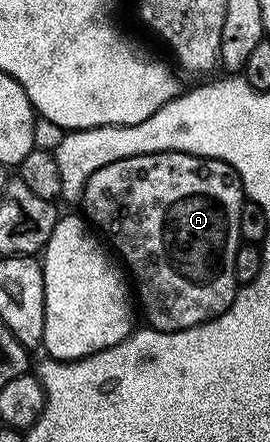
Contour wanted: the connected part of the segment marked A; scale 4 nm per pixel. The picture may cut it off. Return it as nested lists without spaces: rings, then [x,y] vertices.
[[[155,152],[134,158],[122,158],[118,162],[110,162],[110,166],[102,166],[102,170],[94,170],[94,174],[90,174],[90,178],[86,182],[84,193],[81,194],[78,204],[79,207],[84,207],[82,212],[87,223],[97,233],[104,232],[103,239],[109,245],[112,243],[116,247],[115,255],[117,257],[120,255],[128,263],[127,271],[130,276],[130,271],[132,271],[131,279],[134,281],[134,292],[138,297],[139,307],[140,304],[144,307],[144,316],[148,319],[145,320],[147,327],[157,328],[159,332],[177,332],[205,324],[208,320],[212,320],[218,314],[226,311],[234,302],[238,291],[238,285],[234,278],[234,254],[238,254],[242,243],[238,230],[238,218],[242,218],[242,206],[245,199],[238,174],[226,162],[211,160],[205,156],[195,156],[189,152]]]

